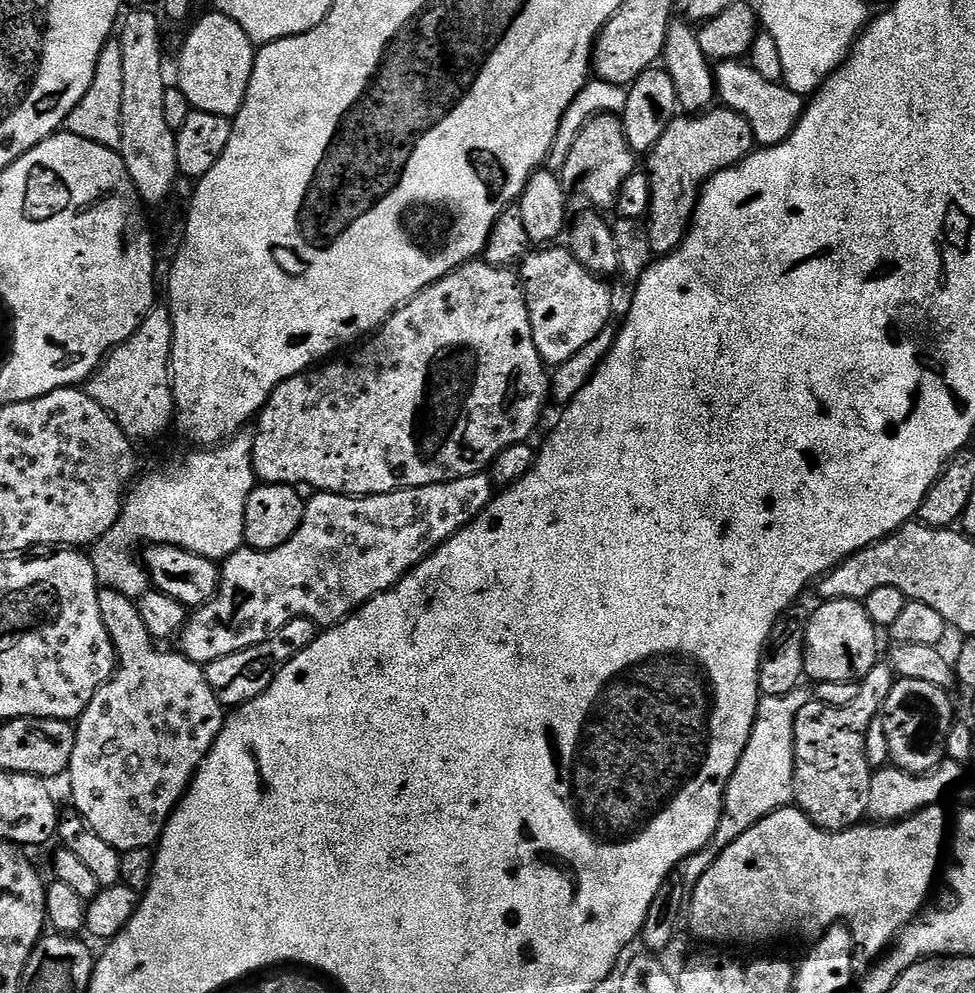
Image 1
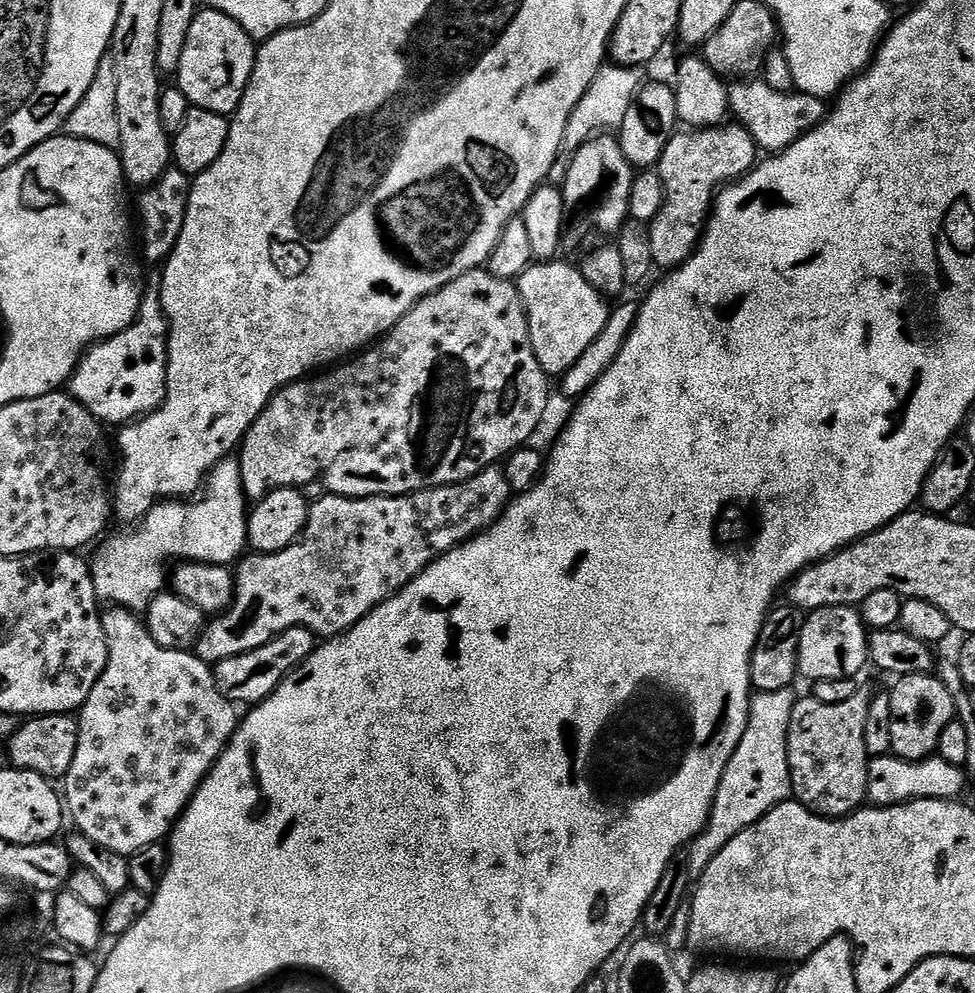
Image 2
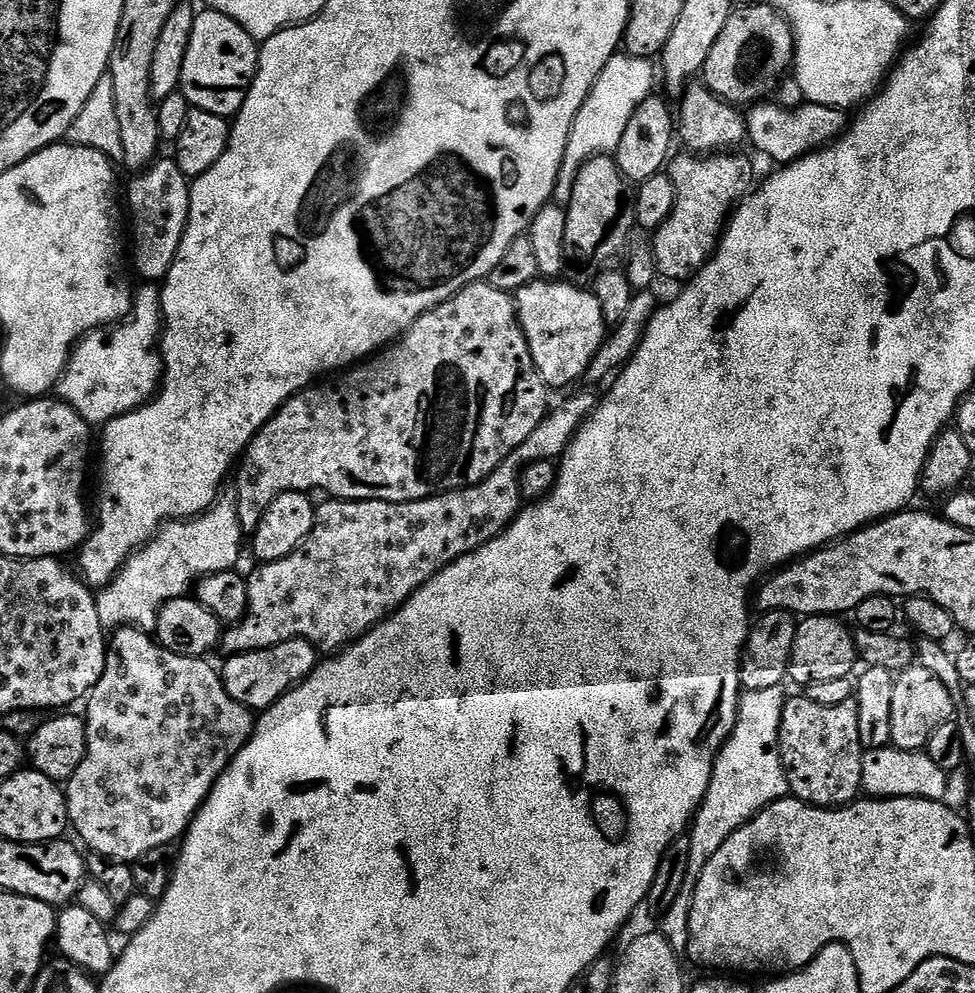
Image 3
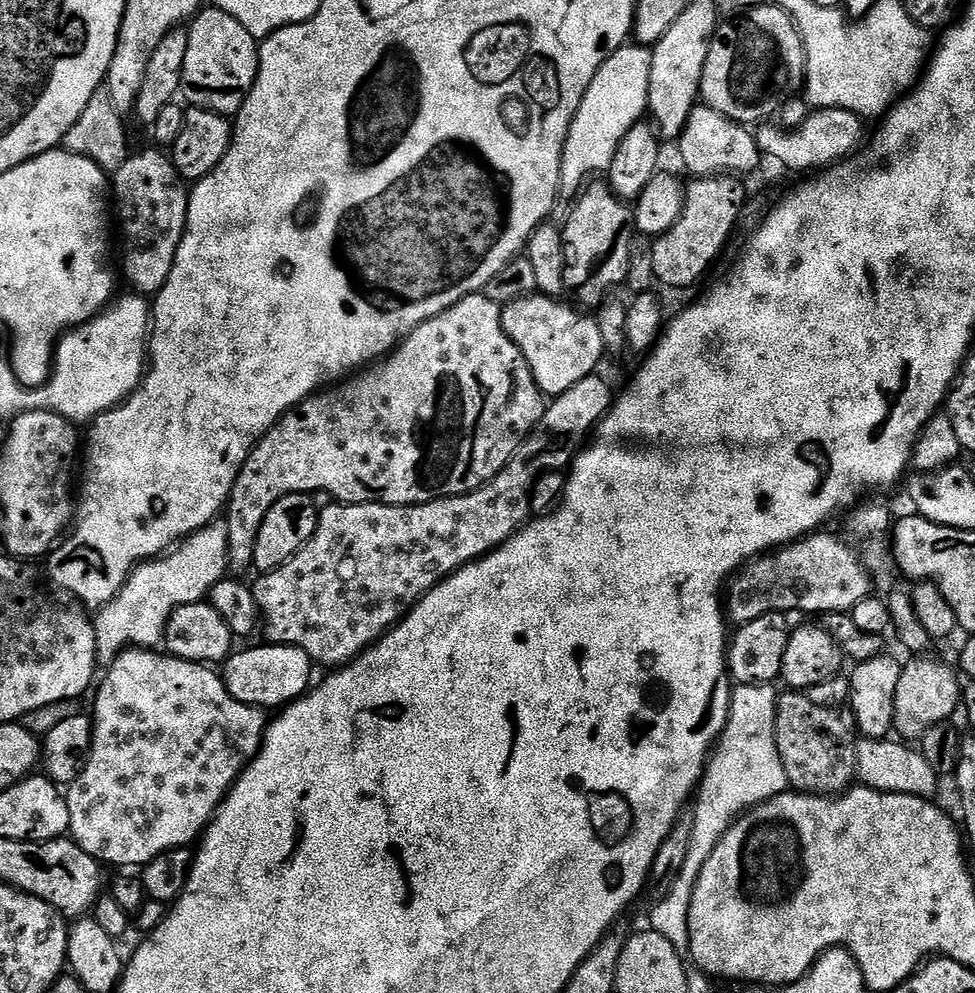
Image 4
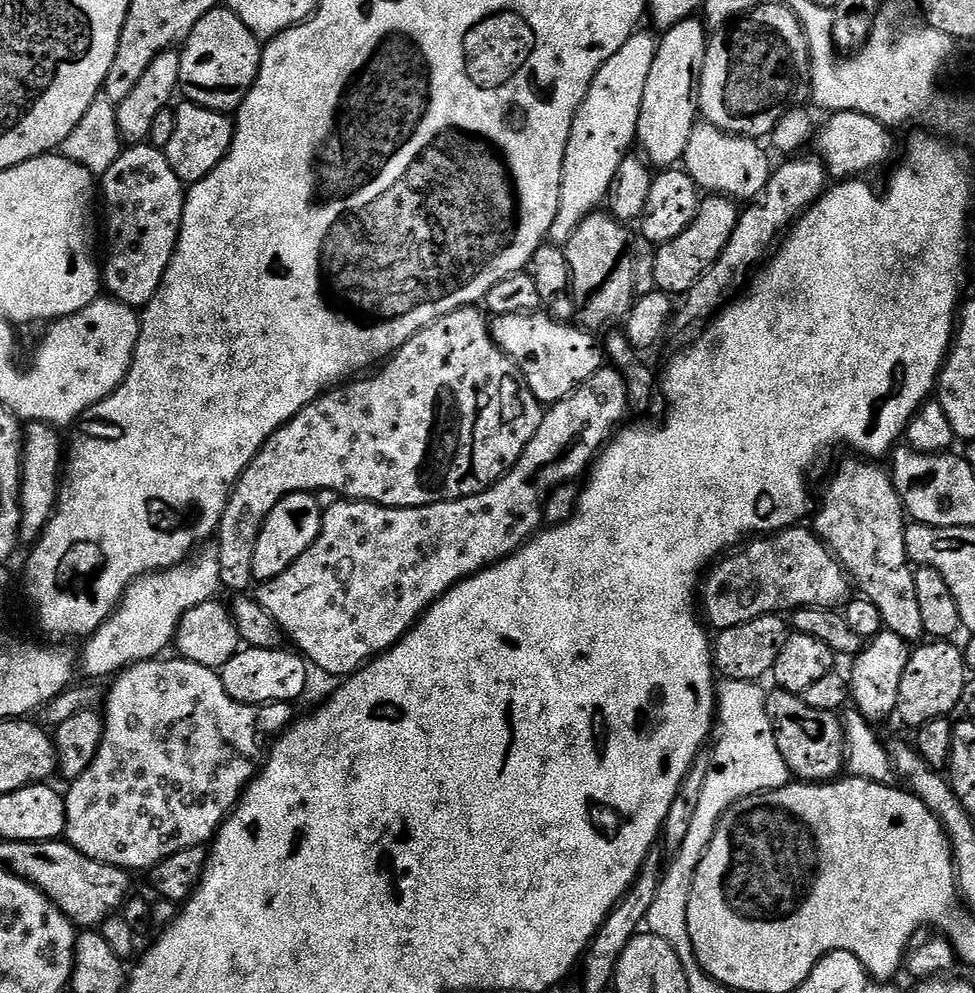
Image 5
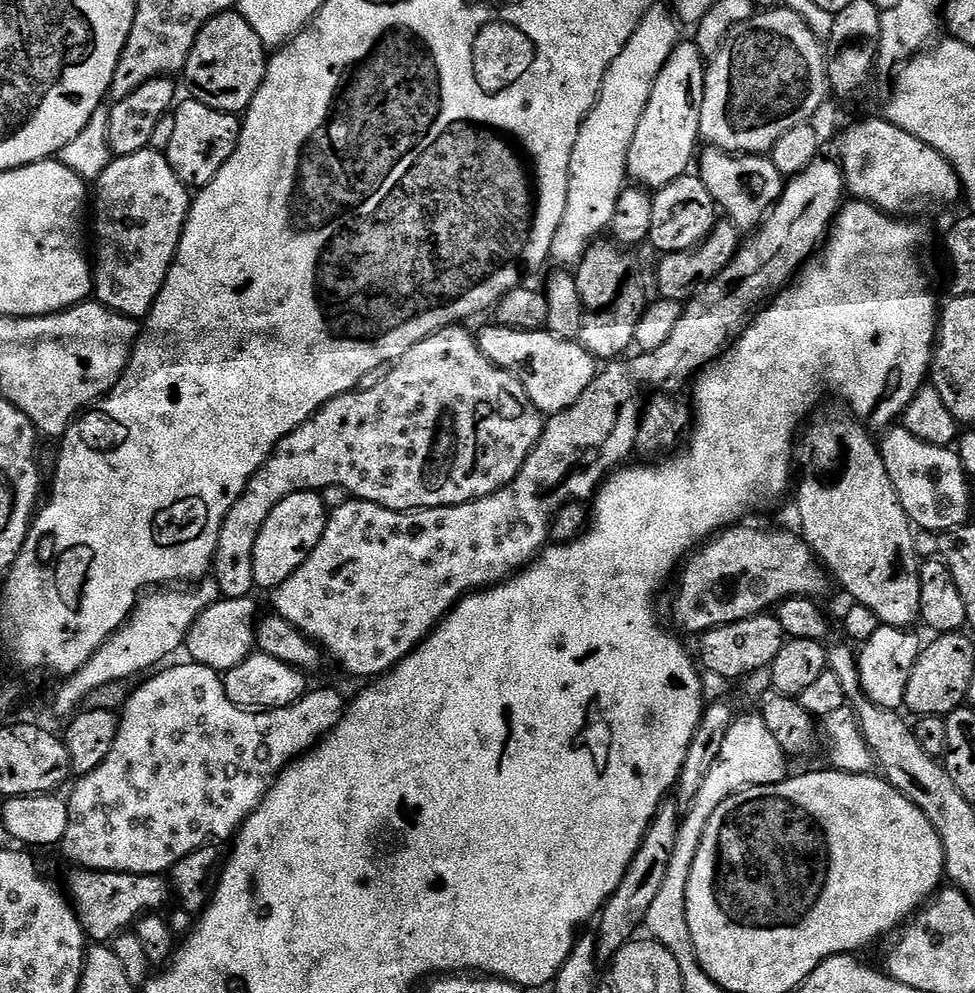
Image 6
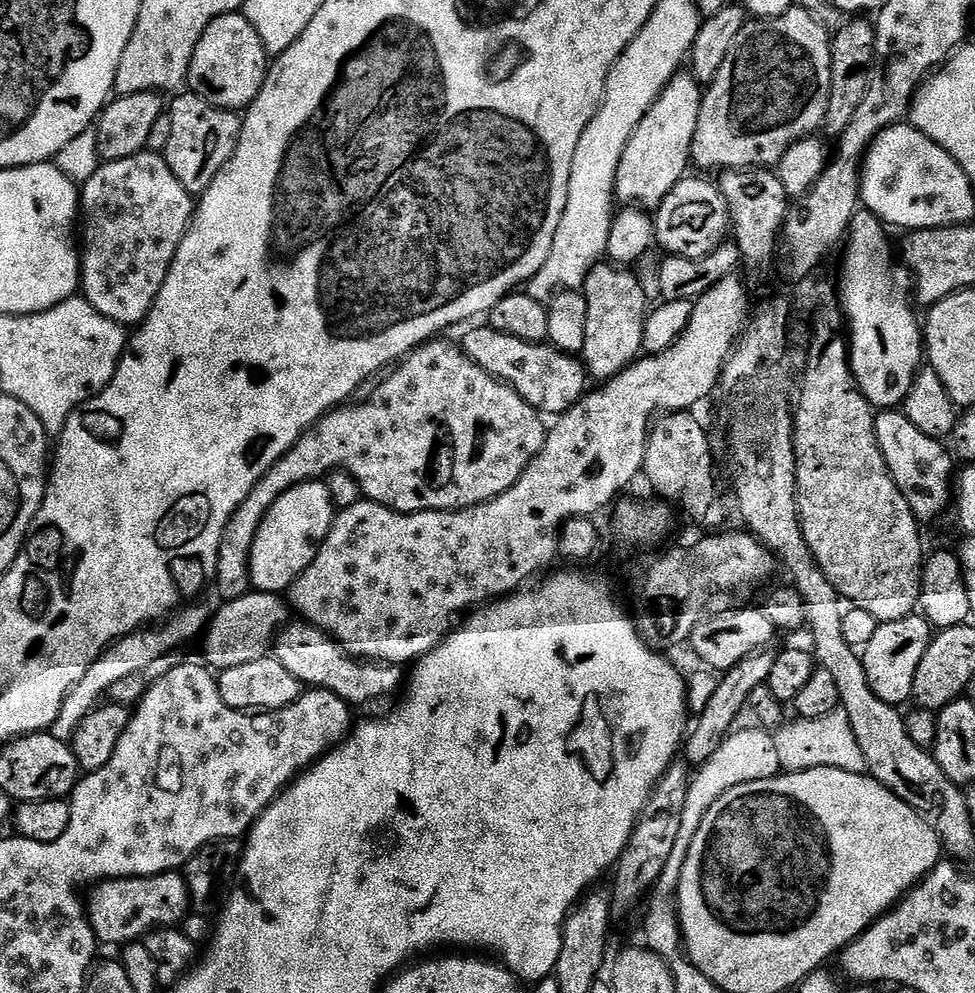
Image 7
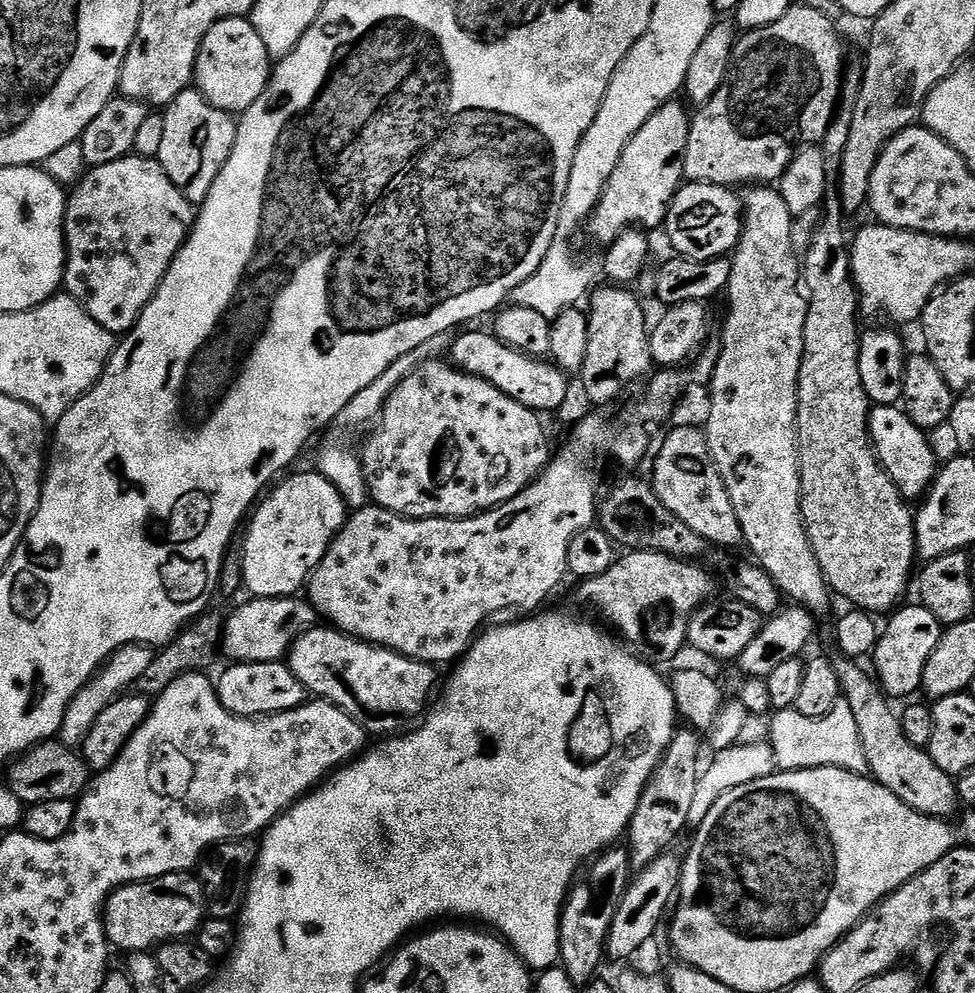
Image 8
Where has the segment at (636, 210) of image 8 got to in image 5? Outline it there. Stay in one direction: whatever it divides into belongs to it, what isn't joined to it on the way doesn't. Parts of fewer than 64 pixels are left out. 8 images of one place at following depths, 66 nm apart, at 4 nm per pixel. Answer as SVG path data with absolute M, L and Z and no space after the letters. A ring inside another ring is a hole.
M700 18L678 22L678 26L667 29L659 37L656 57L650 66L650 78L646 80L636 140L639 151L653 165L660 164L656 166L661 169L671 169L683 161L690 136L696 129L700 116L702 66L706 62L709 39L709 29Z

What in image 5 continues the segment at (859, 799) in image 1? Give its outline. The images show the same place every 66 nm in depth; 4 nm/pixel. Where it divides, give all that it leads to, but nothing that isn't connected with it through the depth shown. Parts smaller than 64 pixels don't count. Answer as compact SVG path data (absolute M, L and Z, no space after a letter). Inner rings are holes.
M779 690L768 692L768 713L778 750L782 750L788 771L797 781L823 784L835 781L845 771L845 725L837 713L814 710L814 706L806 706L803 695Z

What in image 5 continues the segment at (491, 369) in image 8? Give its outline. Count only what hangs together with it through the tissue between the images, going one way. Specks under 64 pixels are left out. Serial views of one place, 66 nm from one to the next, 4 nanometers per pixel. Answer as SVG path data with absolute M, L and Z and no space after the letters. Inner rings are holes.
M537 310L497 316L490 327L493 340L519 366L525 382L541 405L551 406L583 386L606 359L603 347L592 337L595 335L589 329L542 313Z

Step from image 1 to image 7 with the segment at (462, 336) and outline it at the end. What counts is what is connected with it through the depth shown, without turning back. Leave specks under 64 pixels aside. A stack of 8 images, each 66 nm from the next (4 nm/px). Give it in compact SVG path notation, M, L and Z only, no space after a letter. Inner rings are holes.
M433 338L427 344L422 344L419 348L408 353L387 373L389 376L384 381L381 379L377 383L371 396L359 401L361 404L356 404L353 408L341 406L332 409L331 412L327 412L318 423L313 424L300 437L300 441L283 458L278 462L274 462L274 466L270 466L270 470L254 486L254 490L250 490L250 494L246 494L246 502L242 502L242 506L238 506L238 510L234 510L230 522L226 522L226 530L222 530L222 542L218 546L214 589L216 588L217 594L221 596L219 598L221 601L227 602L242 598L252 588L250 550L254 546L254 538L262 518L266 516L270 506L274 506L274 502L278 502L278 498L282 498L282 494L286 494L286 490L290 490L299 484L304 484L308 480L320 480L337 470L347 472L352 477L352 481L360 487L361 493L367 499L373 500L376 504L381 504L387 508L392 508L395 512L457 512L459 508L469 508L470 506L485 504L495 496L501 496L502 493L514 486L514 482L518 482L518 478L526 470L526 466L537 456L544 445L546 424L540 421L543 420L541 413L537 412L535 408L530 407L509 384L505 384L503 380L497 380L495 376L490 375L486 370L482 370L480 366L475 364L465 354L463 347L459 343L451 344L450 341L444 339Z

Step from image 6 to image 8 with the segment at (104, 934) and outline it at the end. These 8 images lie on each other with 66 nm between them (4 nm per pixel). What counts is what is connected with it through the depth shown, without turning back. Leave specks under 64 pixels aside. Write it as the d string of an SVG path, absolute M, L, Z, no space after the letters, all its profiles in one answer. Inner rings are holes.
M171 872L153 880L127 884L112 893L104 904L104 929L108 935L109 945L113 949L121 948L124 954L152 952L163 944L187 941L199 933L200 925L204 923L205 919L204 891L199 879L187 872Z

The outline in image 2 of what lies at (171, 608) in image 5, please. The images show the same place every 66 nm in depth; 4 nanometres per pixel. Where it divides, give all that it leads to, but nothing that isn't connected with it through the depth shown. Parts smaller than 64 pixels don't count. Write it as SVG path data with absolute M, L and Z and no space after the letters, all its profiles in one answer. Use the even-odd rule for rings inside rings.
M236 458L226 459L212 469L206 481L206 487L199 498L166 499L159 502L153 505L143 519L133 527L136 528L133 532L124 532L121 536L110 537L109 535L99 545L101 548L96 552L96 561L91 561L90 564L97 601L108 606L144 614L147 613L150 602L154 602L159 592L165 591L170 580L169 565L173 562L235 565L245 555L248 548L249 511L250 501L244 494L240 461Z

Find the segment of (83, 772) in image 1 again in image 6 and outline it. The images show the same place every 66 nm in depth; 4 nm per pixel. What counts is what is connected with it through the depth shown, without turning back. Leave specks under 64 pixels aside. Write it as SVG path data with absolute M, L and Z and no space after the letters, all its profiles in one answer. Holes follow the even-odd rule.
M191 662L176 664L173 668L168 667L161 667L159 671L152 674L157 674L157 676L149 675L147 677L149 680L145 684L137 683L133 687L132 696L125 702L122 709L118 738L114 742L110 754L106 754L106 758L93 772L83 773L81 780L76 784L76 789L72 792L72 796L67 797L70 826L64 835L62 849L64 848L66 855L73 856L77 860L75 863L81 868L96 868L100 872L129 872L143 876L158 876L167 873L179 860L186 858L186 854L198 850L203 844L212 841L224 842L227 836L228 839L235 837L251 812L264 801L265 794L275 784L277 776L293 760L303 756L305 752L311 752L333 728L337 728L346 711L346 700L343 700L332 688L324 688L321 692L309 690L289 708L252 711L240 708L234 702L230 702L224 689L221 673L216 672L213 668Z

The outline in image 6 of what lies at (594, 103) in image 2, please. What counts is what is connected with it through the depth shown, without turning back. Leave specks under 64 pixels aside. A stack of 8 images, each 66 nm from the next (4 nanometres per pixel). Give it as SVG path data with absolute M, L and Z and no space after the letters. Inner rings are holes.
M657 2L642 18L640 25L634 30L630 42L614 58L614 62L606 70L606 78L600 87L596 105L582 122L578 130L578 142L574 142L574 150L570 154L570 174L568 175L568 197L566 210L562 213L562 222L558 222L558 230L554 233L551 259L557 260L560 266L575 266L586 254L586 250L604 232L612 227L614 206L626 187L626 173L628 171L628 151L630 142L634 142L634 130L638 130L638 122L642 122L642 110L646 110L646 102L650 98L650 90L654 90L654 82L666 66L670 54L681 43L681 25L670 11L669 5Z

